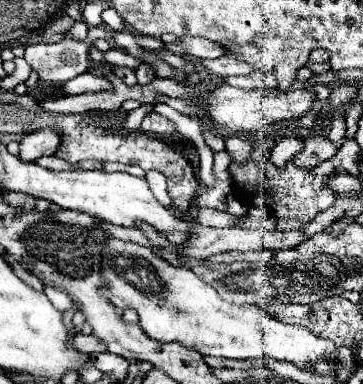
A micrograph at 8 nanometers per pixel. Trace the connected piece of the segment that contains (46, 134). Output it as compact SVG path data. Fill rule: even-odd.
M38 129L36 133L28 133L20 141L20 159L36 161L44 155L54 155L62 143L62 135L54 129Z

